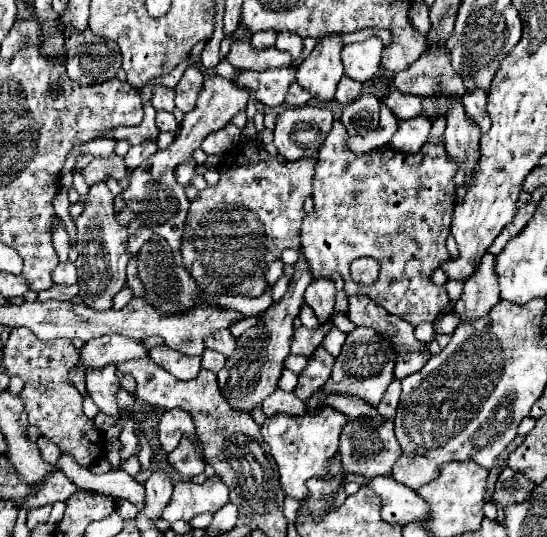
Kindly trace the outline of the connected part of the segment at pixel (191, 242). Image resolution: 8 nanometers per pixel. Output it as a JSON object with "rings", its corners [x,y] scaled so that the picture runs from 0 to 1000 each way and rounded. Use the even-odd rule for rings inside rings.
{"rings":[[[492,294],[477,305],[452,305],[441,309],[437,320],[430,320],[426,309],[400,317],[404,331],[397,346],[386,346],[378,354],[367,354],[360,369],[346,384],[346,402],[338,413],[338,428],[331,439],[331,477],[335,495],[356,514],[364,525],[364,536],[375,547],[437,547],[437,551],[459,551],[470,555],[484,544],[488,525],[481,514],[481,499],[510,484],[514,469],[521,462],[547,466],[550,447],[550,413],[558,406],[558,369],[569,365],[569,343],[576,328],[576,294],[550,294],[543,302],[517,302],[514,294]]]}

